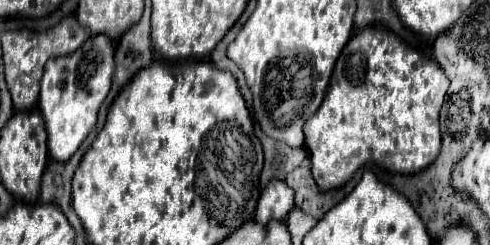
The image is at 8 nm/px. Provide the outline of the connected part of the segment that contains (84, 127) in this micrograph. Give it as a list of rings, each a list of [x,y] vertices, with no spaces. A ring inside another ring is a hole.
[[[106,35],[88,39],[72,55],[48,61],[44,77],[40,79],[38,109],[46,125],[48,153],[52,159],[64,163],[78,151],[86,135],[96,125],[96,115],[110,91],[112,75],[114,75],[114,43]]]

